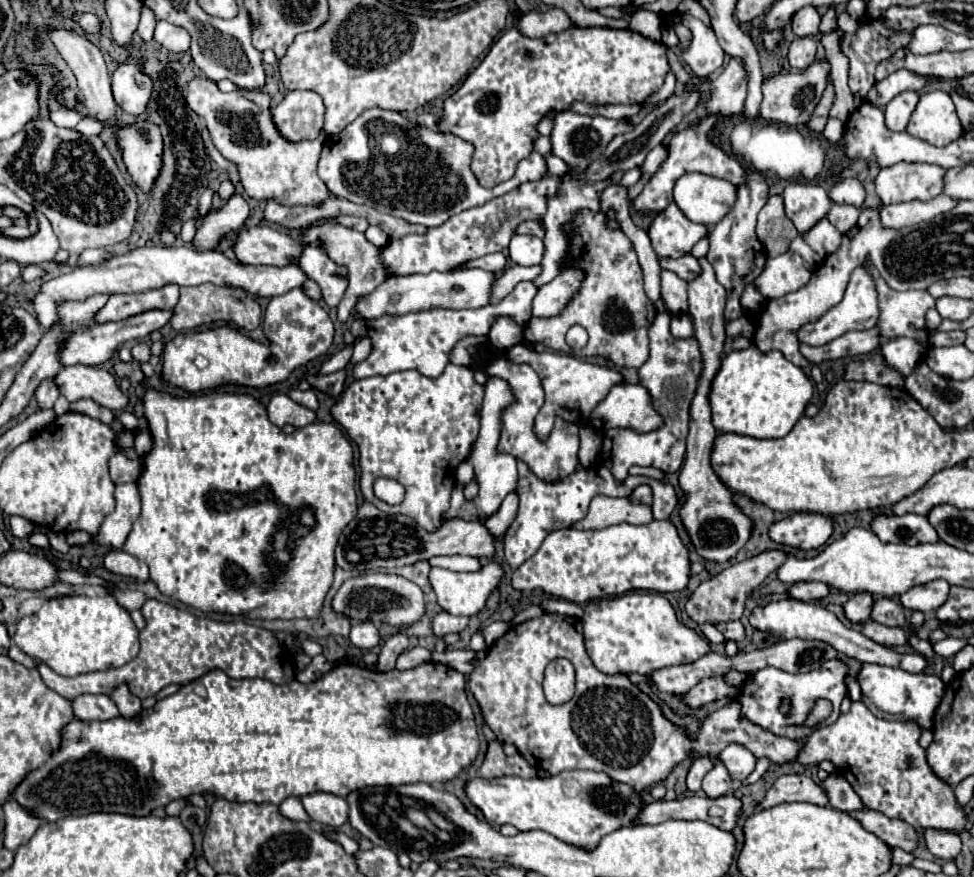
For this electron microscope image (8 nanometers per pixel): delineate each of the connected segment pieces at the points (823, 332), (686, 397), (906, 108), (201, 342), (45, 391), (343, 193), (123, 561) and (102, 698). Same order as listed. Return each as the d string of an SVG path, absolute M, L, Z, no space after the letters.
M857 267L851 275L851 281L845 289L843 301L837 303L837 307L831 307L821 319L817 319L815 323L805 323L803 327L797 329L797 337L801 343L809 343L809 345L825 345L835 337L841 337L847 331L861 331L861 329L871 329L877 325L877 317L879 317L879 305L877 305L877 291L875 291L875 283L871 279L871 275L863 269Z
M668 312L657 314L655 321L649 326L649 359L643 363L643 367L637 371L639 373L639 383L649 391L651 403L655 409L659 409L659 415L663 417L663 425L657 431L649 433L637 433L633 429L609 429L605 439L605 445L601 449L603 465L615 475L617 481L623 481L629 473L631 465L651 465L657 469L663 469L663 473L675 473L679 471L683 457L685 457L685 439L687 439L687 425L689 425L689 405L693 401L695 389L697 389L697 379L701 377L701 349L697 347L697 339L675 339L669 331L669 321L671 316Z
M903 91L901 95L897 95L885 109L885 125L891 131L905 131L917 101L919 95L915 91Z
M301 289L273 297L267 305L262 324L268 344L253 341L233 327L215 327L175 335L165 345L161 355L161 379L169 383L169 387L179 387L187 393L231 383L263 389L285 381L295 367L323 355L333 341L333 323L329 315L315 301L309 301Z
M45 379L39 383L39 387L35 391L35 399L41 409L51 409L53 403L57 401L57 397L59 397L59 391L57 391L57 385L53 383L53 379Z
M371 107L369 111L363 111L353 123L349 123L349 127L345 127L333 139L329 137L329 143L321 151L317 173L333 195L343 197L351 203L369 205L381 213L403 217L409 223L419 223L425 227L439 227L441 223L445 223L445 219L469 207L479 207L481 203L487 203L497 195L509 193L521 183L539 181L545 175L545 159L533 151L527 159L519 161L517 171L509 181L499 183L493 189L485 189L479 183L475 183L475 175L471 171L471 157L473 145L465 143L463 139L457 139L457 135L445 135L441 131L421 127L397 111Z
M113 549L105 555L105 567L111 571L111 573L117 573L117 575L125 575L125 577L133 577L137 581L149 581L149 567L135 559L133 555L125 553L123 549Z
M81 695L73 699L73 711L81 721L109 721L121 715L107 695Z

